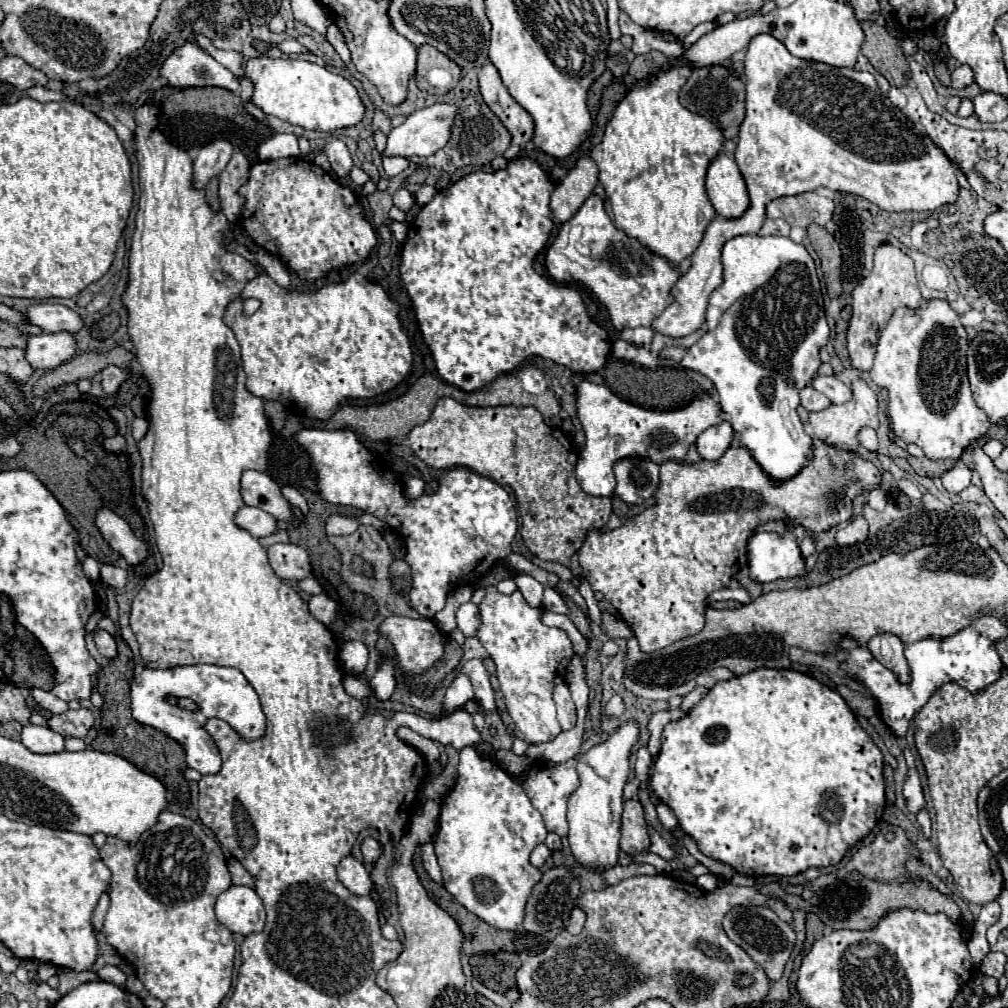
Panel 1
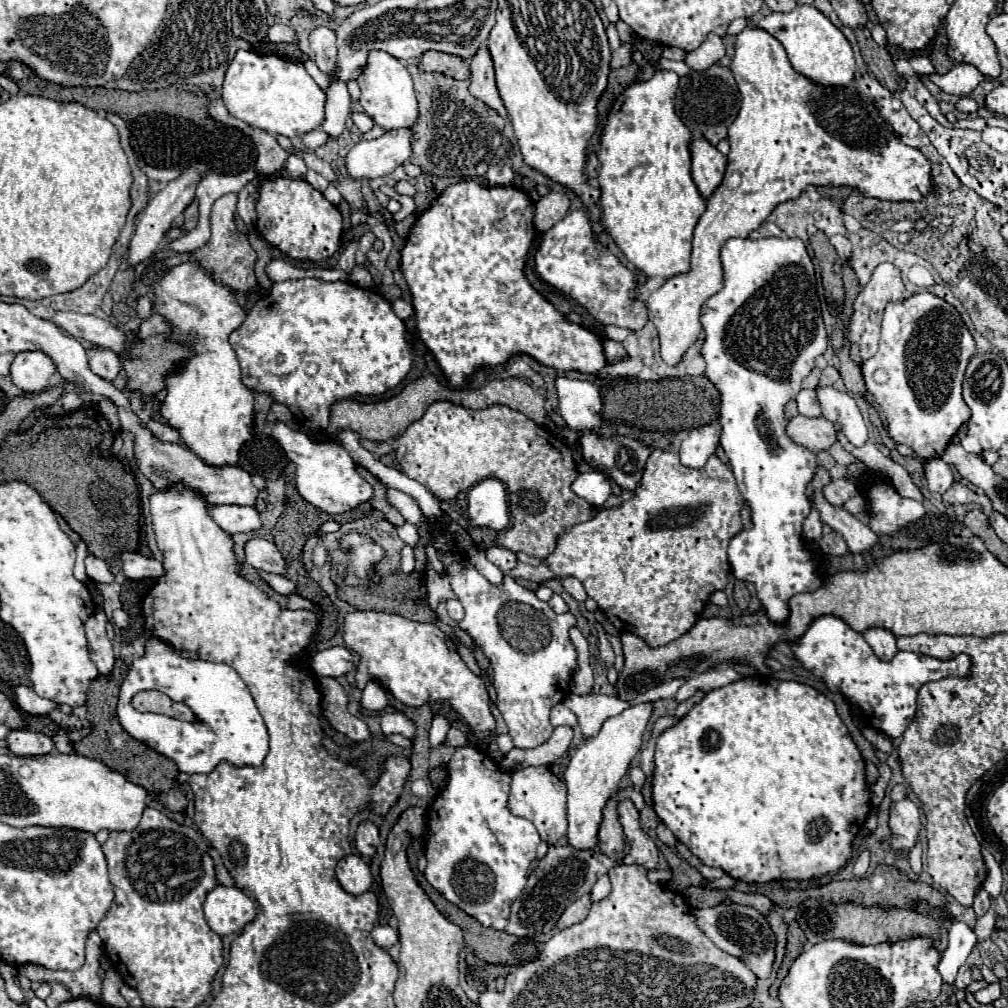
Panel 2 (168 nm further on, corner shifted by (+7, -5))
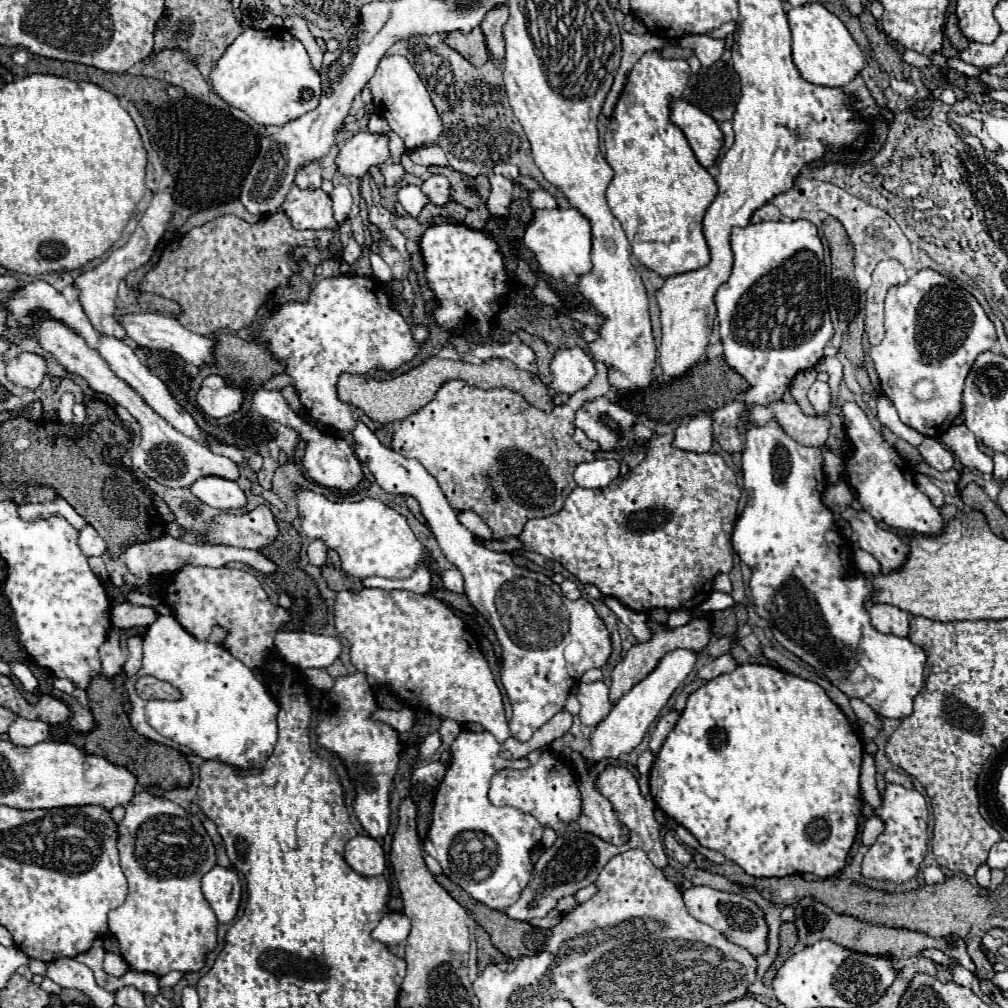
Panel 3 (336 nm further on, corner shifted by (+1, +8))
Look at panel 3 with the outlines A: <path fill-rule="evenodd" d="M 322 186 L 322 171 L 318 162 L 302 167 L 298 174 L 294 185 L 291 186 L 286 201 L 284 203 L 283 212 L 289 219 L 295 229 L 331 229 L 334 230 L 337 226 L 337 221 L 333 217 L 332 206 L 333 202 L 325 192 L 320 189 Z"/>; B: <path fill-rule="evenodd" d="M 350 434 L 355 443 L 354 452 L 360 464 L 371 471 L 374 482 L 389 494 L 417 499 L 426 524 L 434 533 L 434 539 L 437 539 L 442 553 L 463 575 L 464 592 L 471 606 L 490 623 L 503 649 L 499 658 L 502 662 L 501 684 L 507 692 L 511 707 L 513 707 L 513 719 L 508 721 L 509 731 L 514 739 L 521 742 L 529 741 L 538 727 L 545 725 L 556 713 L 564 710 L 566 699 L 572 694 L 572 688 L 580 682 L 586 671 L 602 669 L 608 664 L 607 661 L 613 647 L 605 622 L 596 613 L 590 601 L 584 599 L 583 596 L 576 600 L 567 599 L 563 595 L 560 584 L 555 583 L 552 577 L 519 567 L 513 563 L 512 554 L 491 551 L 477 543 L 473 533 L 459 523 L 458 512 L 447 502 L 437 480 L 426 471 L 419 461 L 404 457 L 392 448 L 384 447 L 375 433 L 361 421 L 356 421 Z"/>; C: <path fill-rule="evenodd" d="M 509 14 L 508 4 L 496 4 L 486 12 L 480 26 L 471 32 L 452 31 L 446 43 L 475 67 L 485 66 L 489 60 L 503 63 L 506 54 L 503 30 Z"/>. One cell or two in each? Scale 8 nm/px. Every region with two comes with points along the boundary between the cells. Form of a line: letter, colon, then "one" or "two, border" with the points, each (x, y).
A: two, border (294, 185), (296, 184), (302, 189), (319, 188)
B: one
C: two, border (480, 26), (484, 34), (487, 50), (492, 59)

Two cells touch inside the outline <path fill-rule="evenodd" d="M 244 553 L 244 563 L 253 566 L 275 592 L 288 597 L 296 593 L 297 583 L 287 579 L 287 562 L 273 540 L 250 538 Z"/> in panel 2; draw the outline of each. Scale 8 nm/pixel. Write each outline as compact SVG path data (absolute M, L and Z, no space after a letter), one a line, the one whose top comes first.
M262 537L250 538L245 545L244 553L244 563L253 566L257 571L286 576L287 562L273 540Z
M258 571L258 574L275 590L275 592L288 597L296 593L297 583L288 580L286 576L272 575L263 571Z

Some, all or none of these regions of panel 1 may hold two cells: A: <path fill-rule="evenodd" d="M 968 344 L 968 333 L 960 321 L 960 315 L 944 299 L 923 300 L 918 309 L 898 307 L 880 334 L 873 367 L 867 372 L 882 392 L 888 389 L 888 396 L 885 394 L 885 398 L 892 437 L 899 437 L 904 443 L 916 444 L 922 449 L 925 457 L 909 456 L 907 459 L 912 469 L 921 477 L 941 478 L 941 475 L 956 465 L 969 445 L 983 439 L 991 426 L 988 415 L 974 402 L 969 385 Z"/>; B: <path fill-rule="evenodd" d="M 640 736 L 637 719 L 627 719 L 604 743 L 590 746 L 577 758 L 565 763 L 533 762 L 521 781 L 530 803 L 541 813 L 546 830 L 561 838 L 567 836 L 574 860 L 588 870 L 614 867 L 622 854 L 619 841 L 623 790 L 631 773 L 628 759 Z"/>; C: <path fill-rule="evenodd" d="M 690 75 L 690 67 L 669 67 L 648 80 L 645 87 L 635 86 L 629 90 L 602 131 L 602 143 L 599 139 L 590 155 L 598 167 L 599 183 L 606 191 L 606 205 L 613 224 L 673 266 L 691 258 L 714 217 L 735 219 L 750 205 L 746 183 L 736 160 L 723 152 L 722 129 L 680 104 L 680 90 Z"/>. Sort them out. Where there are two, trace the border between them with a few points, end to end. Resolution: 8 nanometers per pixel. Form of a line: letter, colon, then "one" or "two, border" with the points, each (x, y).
A: two, border (925, 456), (936, 459), (953, 458), (957, 461)
B: two, border (577, 758), (576, 773), (578, 784), (566, 803), (567, 835)
C: two, border (722, 152), (709, 163), (704, 178), (705, 193), (717, 215)

